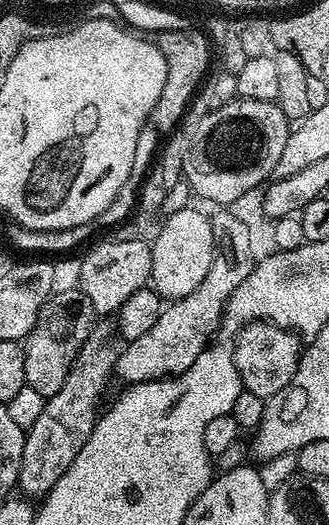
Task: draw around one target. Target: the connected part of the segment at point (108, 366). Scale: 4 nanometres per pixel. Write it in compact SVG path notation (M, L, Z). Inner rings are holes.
M98 322L83 349L76 355L76 360L71 365L71 373L67 373L67 381L63 381L63 389L46 399L43 413L35 420L25 432L23 457L17 478L17 487L22 496L37 501L49 494L49 490L71 469L71 461L75 461L79 449L87 445L87 437L91 437L91 429L97 424L99 406L97 402L109 383L109 378L114 378L117 370L117 359L122 348L117 347L119 336L108 322Z

